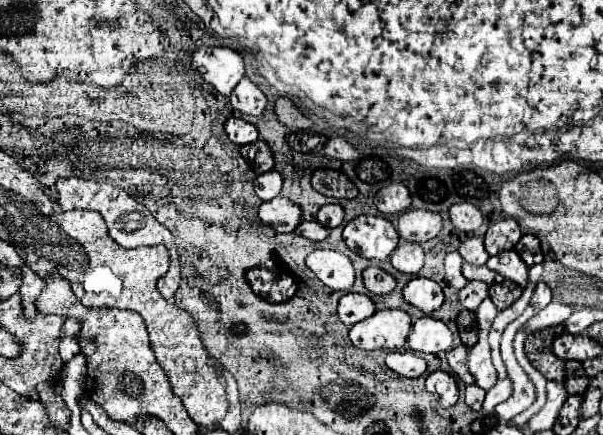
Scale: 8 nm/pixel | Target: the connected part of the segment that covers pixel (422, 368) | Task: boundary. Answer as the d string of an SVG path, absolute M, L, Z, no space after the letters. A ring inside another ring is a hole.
M392 351L386 355L386 365L402 375L402 377L408 377L408 379L414 379L414 377L420 377L426 373L426 361L414 353L398 353L398 351Z

